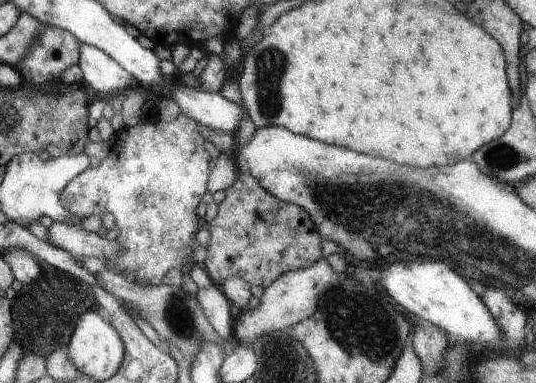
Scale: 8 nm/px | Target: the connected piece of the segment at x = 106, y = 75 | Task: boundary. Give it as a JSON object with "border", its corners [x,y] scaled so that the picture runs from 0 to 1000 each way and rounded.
{"border":[[[146,115],[144,170],[153,188],[153,219],[177,256],[213,251],[256,222],[246,198],[201,141],[168,115]]]}

